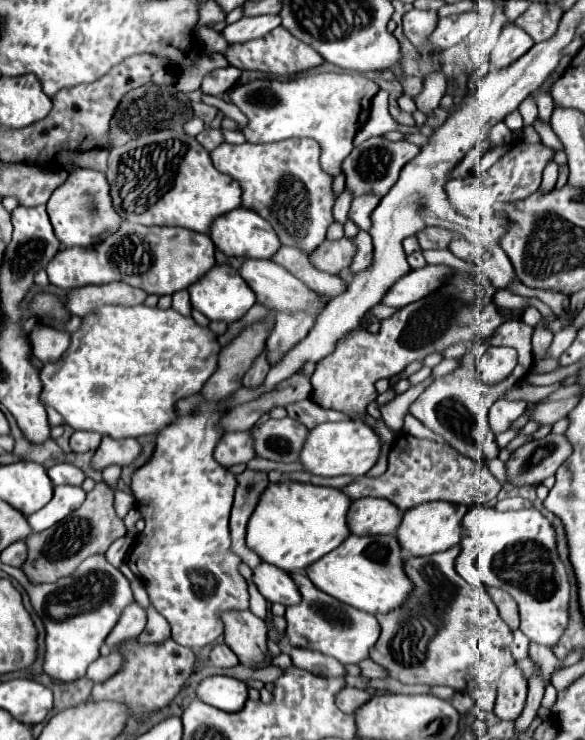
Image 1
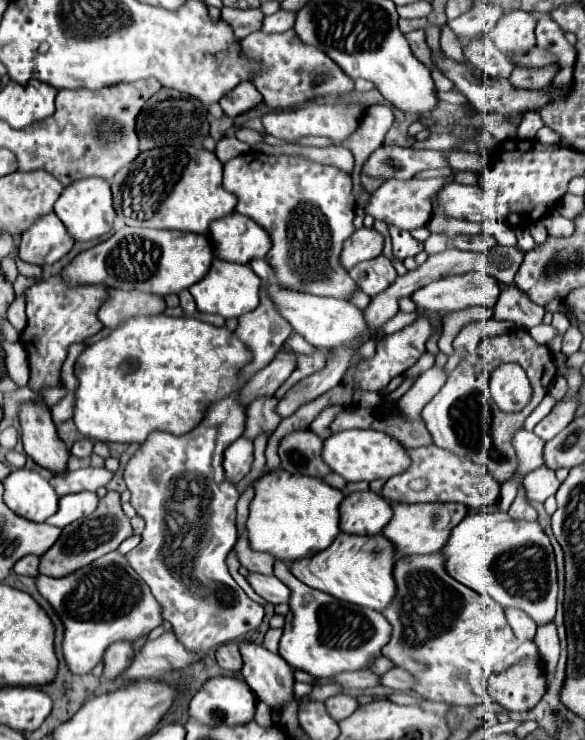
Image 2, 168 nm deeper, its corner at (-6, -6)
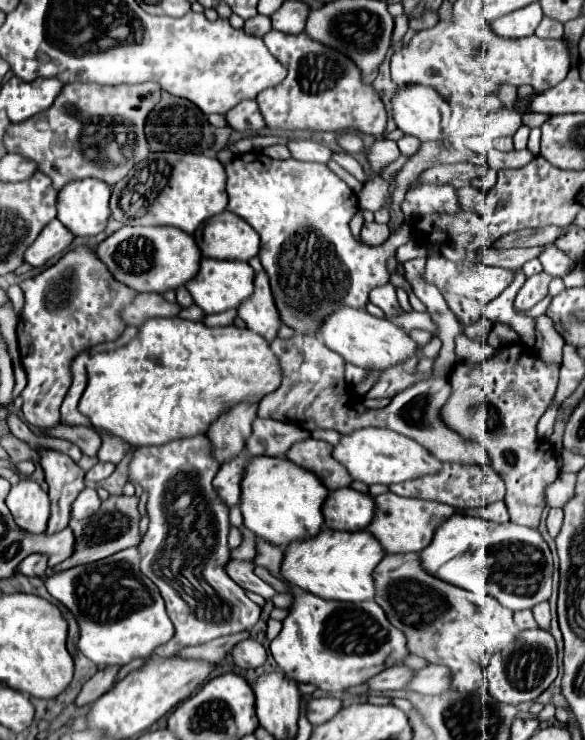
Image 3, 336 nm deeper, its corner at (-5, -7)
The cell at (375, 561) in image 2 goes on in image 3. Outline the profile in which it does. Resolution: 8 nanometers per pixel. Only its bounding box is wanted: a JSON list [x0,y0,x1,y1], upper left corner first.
[280,529,384,601]

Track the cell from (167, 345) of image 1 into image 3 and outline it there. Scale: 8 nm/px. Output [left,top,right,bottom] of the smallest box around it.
[80,317,282,447]

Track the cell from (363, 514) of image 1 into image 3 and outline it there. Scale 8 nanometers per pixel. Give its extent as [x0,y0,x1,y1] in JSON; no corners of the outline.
[324,487,374,531]

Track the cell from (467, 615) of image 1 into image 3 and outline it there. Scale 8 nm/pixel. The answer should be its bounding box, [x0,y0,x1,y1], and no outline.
[374,553,518,693]

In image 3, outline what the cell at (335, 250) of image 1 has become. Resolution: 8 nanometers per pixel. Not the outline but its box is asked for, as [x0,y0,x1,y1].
[362,221,390,247]

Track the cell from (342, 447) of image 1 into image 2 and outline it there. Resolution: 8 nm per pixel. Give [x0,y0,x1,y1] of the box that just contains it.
[321,430,411,482]

